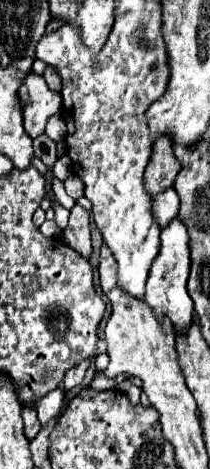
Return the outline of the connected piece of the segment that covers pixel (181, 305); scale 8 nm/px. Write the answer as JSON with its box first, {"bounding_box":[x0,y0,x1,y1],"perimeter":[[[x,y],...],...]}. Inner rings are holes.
{"bounding_box":[145,217,193,331],"perimeter":[[[175,217],[167,227],[163,227],[161,231],[161,247],[159,247],[159,255],[155,257],[151,269],[149,269],[149,279],[145,283],[145,301],[149,303],[149,307],[155,311],[155,315],[159,319],[169,317],[173,321],[175,329],[187,331],[187,327],[193,321],[193,303],[191,297],[187,293],[187,277],[189,277],[189,239],[187,239],[187,229],[183,227],[183,223],[179,221],[179,217]]]}

